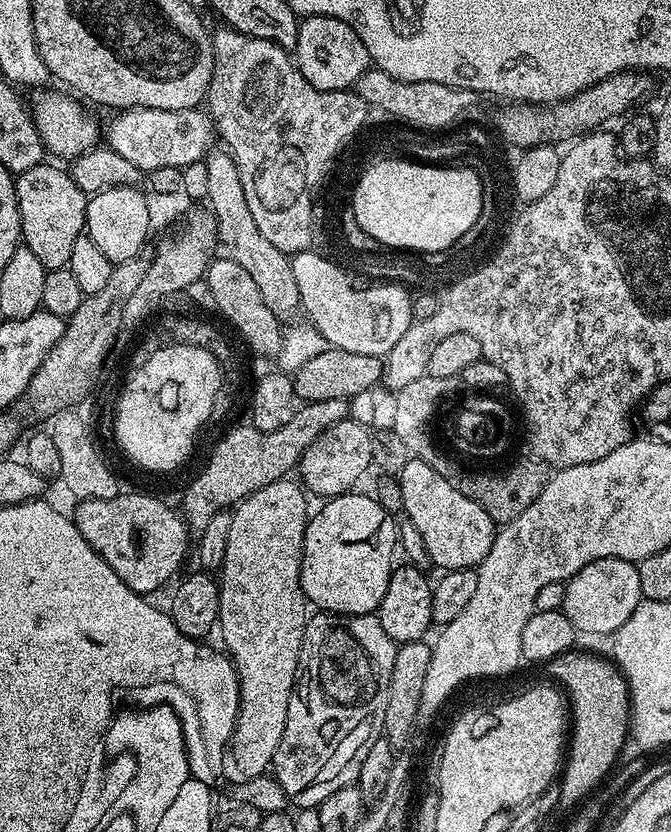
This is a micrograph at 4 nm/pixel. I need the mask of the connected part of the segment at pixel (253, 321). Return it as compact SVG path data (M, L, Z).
M213 259L206 271L208 292L216 303L216 308L236 327L236 332L260 356L275 357L280 351L282 337L282 323L274 316L273 311L266 306L262 295L258 292L258 285L250 278L245 268L237 262Z

